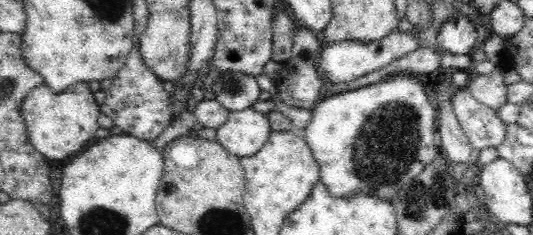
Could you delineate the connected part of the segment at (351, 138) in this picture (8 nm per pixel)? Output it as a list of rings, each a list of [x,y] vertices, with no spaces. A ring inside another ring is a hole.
[[[396,76],[388,82],[378,82],[355,90],[335,93],[331,96],[324,96],[311,108],[310,120],[303,126],[305,143],[310,147],[312,156],[319,165],[319,180],[326,186],[332,197],[358,197],[360,194],[368,194],[370,197],[379,197],[380,201],[391,202],[393,197],[406,184],[411,183],[415,176],[434,160],[438,152],[436,137],[436,105],[430,106],[429,98],[426,98],[422,90],[422,84],[418,84],[416,78],[408,76]]]

